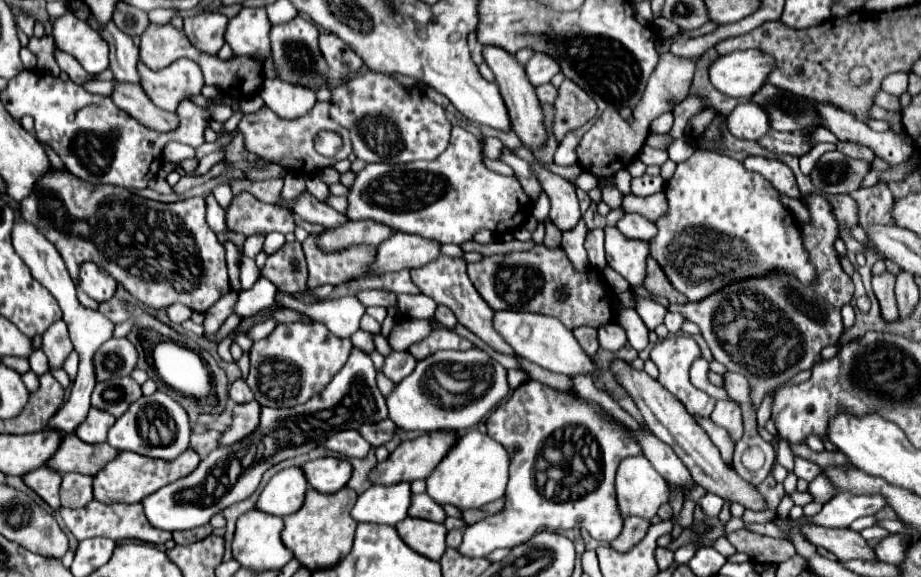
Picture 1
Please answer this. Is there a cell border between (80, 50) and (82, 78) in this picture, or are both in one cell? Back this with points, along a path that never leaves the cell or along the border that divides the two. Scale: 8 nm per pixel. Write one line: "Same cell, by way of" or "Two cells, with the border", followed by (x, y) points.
Two cells, with the border (55, 48), (58, 51), (69, 53), (88, 73), (97, 75)

